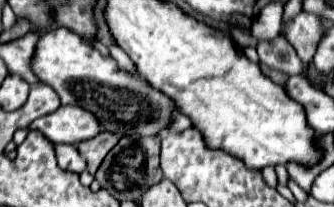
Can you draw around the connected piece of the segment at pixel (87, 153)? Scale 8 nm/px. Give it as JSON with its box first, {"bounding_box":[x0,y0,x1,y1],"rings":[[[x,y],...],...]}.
{"bounding_box":[77,131,119,173],"rings":[[[105,131],[95,135],[93,139],[81,141],[77,143],[77,151],[81,153],[81,157],[87,161],[87,171],[95,173],[101,165],[101,161],[105,159],[105,155],[117,145],[119,137],[117,135],[107,135]]]}

